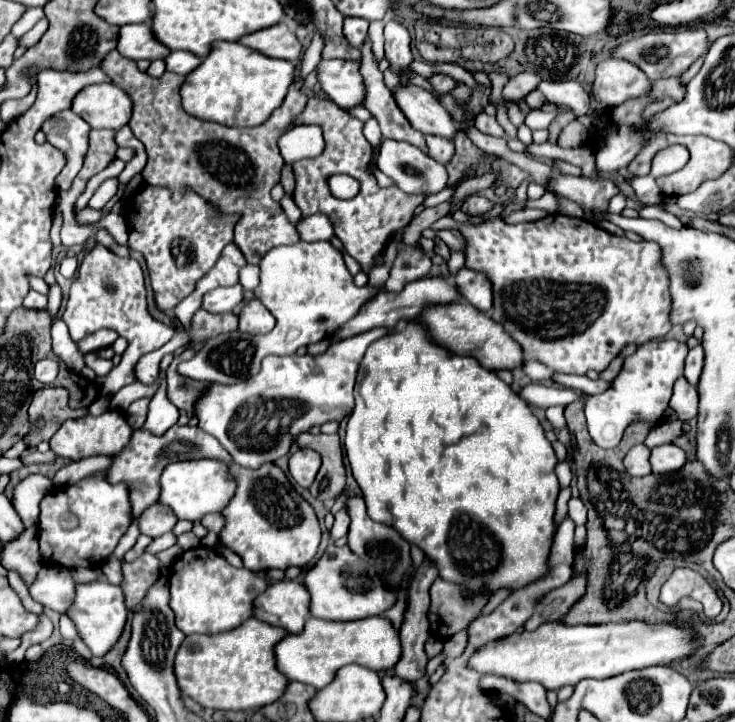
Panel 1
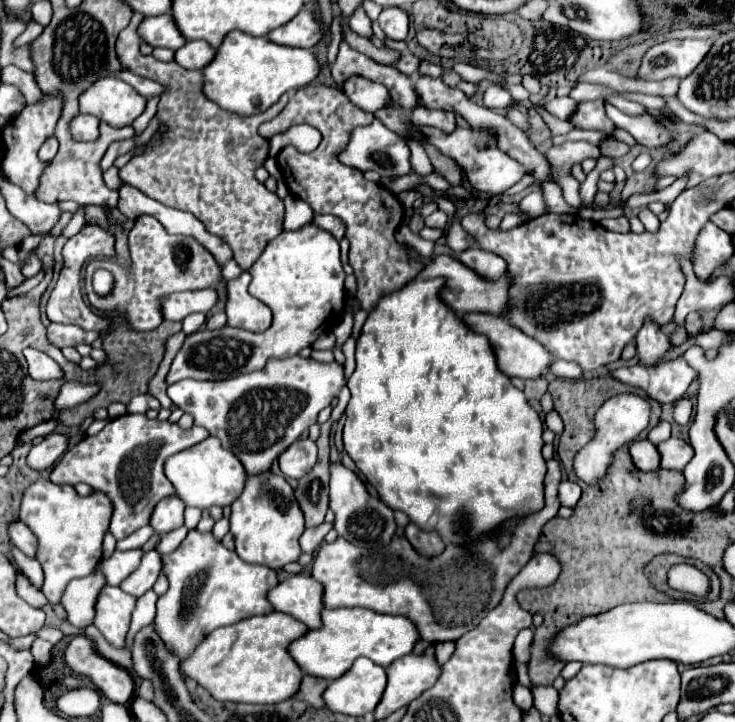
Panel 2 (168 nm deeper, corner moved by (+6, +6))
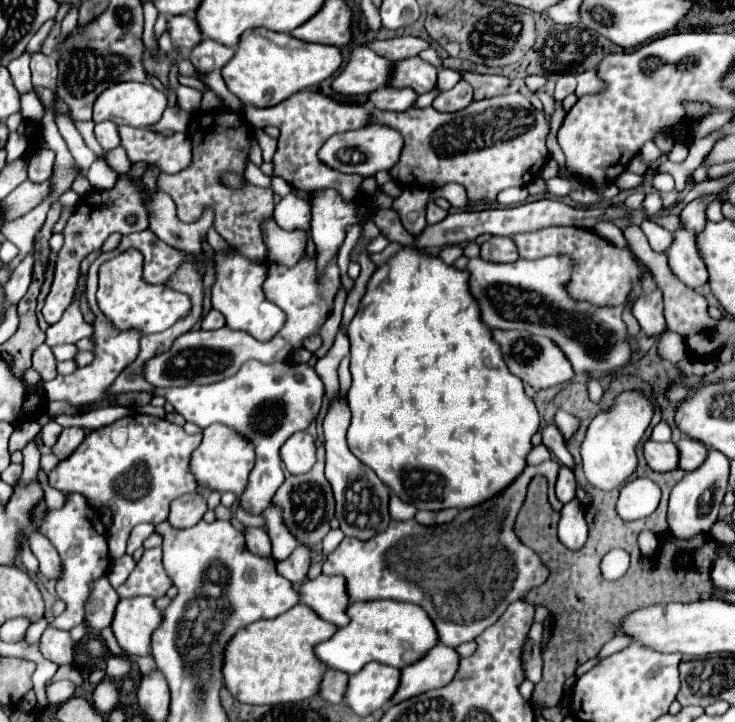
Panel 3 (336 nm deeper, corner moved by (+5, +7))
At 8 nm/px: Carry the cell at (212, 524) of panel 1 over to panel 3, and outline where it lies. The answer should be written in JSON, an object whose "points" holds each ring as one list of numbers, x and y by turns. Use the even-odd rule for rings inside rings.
{"points":[[239,505,237,506,235,517,237,520,239,520,243,525,249,526,249,527,264,527,265,526,265,520,264,518,259,516,252,516,248,513,245,513]]}

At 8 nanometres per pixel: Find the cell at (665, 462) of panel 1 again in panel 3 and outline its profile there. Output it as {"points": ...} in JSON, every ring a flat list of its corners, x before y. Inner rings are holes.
{"points":[[683,439,677,443,681,459,679,459,679,469,683,471,695,471,707,459,707,447,695,439]]}

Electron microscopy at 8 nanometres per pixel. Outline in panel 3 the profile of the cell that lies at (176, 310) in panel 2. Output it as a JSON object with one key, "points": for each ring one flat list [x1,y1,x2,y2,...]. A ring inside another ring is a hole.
{"points":[[127,249,117,257,105,261,99,269,99,291,97,305,103,315,119,329,135,329,141,335,161,333,169,329,177,319,181,319,189,309,191,301,185,293,173,291,165,285,151,285,143,279,143,255,135,249]]}

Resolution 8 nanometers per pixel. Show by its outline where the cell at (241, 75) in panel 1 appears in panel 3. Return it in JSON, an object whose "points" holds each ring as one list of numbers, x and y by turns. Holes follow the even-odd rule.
{"points":[[259,27,241,37,235,57,223,67,221,75,229,91,235,93,245,105,251,103,255,107,271,107,285,101,293,93,299,93,329,79,337,73,341,63,343,55,339,47,307,43,295,39,291,33,277,33]]}

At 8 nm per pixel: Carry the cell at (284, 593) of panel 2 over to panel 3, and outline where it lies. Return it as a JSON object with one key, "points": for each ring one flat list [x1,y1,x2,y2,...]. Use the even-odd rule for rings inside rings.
{"points":[[319,575,317,579,303,583,299,601,307,603,321,619,335,623,337,627,345,627,349,623,347,607,351,605,351,599,341,575]]}

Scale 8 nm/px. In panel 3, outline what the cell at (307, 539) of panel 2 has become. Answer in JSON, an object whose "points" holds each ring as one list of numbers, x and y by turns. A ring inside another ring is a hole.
{"points":[[299,545,299,547,291,553,289,559,277,563,277,571,279,571,283,577,287,577,291,583,303,583,303,581,307,581,309,561,311,561,309,547]]}

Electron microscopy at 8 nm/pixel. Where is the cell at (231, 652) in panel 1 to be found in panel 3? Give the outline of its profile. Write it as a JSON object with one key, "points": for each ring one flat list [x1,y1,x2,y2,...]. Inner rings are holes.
{"points":[[303,603,275,619,251,623,239,631,225,649,225,687,235,699,251,705,293,703,317,695,327,665,317,659,313,649,317,643,323,643,335,635,335,631,337,627,333,627,333,623,319,619,319,615]]}

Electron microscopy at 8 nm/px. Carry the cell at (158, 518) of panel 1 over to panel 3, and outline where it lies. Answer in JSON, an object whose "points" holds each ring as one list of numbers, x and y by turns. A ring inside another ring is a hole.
{"points":[[187,493,171,503,169,523,177,529,187,529,199,523,205,511,207,511,205,497,201,493]]}

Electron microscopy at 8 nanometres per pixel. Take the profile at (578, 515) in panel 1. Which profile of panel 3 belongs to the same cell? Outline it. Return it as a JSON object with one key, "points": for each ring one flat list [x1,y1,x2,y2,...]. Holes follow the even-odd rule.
{"points":[[561,465,561,469,559,469,555,491,557,491,557,499,561,503,567,503,567,501,571,501,575,497,575,475,565,465]]}

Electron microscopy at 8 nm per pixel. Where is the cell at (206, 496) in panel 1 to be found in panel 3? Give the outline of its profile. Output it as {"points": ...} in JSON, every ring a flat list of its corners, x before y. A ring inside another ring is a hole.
{"points":[[211,425,203,431,203,443,195,449,191,457,191,471,197,477,199,485,207,485,209,489,217,489,221,493,233,491,237,497,243,493,249,473,255,465,255,447,251,447,249,439,243,439,237,435,237,431,231,431,227,425]]}

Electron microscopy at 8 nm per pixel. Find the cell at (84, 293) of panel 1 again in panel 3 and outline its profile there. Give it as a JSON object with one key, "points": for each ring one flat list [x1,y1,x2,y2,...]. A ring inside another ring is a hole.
{"points":[[147,165,147,171,143,171,143,177,139,179,139,183,143,185,145,191,141,192,137,189,137,183,131,179,131,175,121,175,115,183,115,187,111,191,91,191,87,195,83,195,79,199,79,205,75,207,75,213,71,215,71,219,67,221,65,229,63,229,63,237,65,243,61,247,61,251,57,253,57,261,55,261,55,275,53,275,53,285,51,291,45,299,43,305,43,317,49,325,57,323,63,315,63,311,71,305,73,295,75,295,75,285,77,285,77,277,79,277,79,263,91,253,97,251,101,247,101,243,112,233,118,232,122,235,136,231,143,231,149,228,149,215,147,207,144,206,143,200,146,196,150,196,157,189,157,177,159,177,161,169,155,165],[129,213,135,213,137,220,134,225,129,225,125,221,125,217]]}

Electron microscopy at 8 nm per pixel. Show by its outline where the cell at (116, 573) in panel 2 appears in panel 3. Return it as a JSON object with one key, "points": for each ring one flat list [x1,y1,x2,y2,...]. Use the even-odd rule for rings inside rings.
{"points":[[123,555,121,559,115,559,109,567,109,573,107,573,107,579,109,579,111,587,117,589,119,585,123,585,127,581,129,573,133,571,133,567,135,567,135,561,129,555]]}

